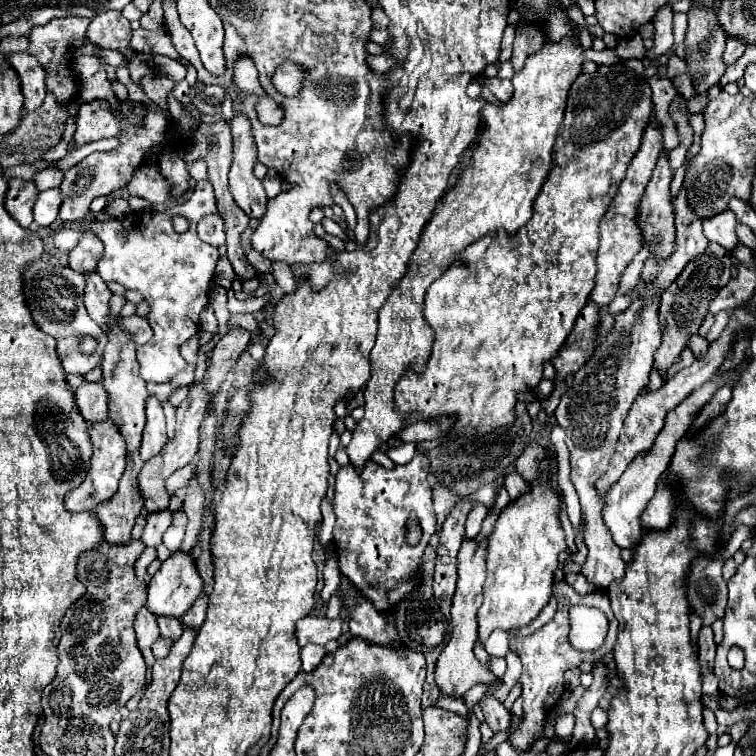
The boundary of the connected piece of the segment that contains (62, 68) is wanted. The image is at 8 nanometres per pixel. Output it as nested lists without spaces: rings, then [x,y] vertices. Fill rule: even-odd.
[[[69,16],[69,18],[55,18],[51,22],[47,22],[45,26],[37,26],[31,30],[29,34],[29,48],[27,52],[31,56],[35,56],[39,60],[39,64],[47,70],[47,90],[55,94],[57,104],[59,106],[67,106],[79,92],[77,84],[79,80],[73,78],[73,54],[71,54],[71,44],[75,40],[83,40],[87,26],[89,26],[89,18],[77,18],[77,16]]]

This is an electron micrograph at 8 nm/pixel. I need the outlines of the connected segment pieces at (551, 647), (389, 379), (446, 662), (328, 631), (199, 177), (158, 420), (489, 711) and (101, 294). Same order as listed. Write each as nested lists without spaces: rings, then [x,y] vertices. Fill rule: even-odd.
[[[565,580],[561,582],[555,582],[553,586],[553,596],[557,600],[557,612],[555,612],[555,618],[551,622],[547,622],[543,628],[539,628],[535,634],[531,636],[525,636],[525,638],[517,638],[515,634],[509,634],[509,648],[511,652],[515,652],[521,662],[523,662],[523,672],[521,672],[521,698],[523,698],[523,728],[519,728],[517,732],[511,734],[509,742],[525,752],[529,742],[535,740],[535,736],[541,736],[543,734],[543,720],[547,716],[547,712],[559,702],[561,694],[563,694],[563,674],[565,670],[569,668],[577,668],[581,662],[591,662],[595,664],[597,660],[603,658],[603,654],[611,652],[613,646],[615,646],[615,640],[617,640],[617,620],[611,612],[611,606],[609,606],[609,596],[605,590],[597,590],[593,594],[587,594],[587,596],[581,596],[577,594]],[[571,604],[587,604],[587,606],[595,606],[599,610],[605,612],[605,616],[609,618],[609,634],[607,634],[607,640],[605,644],[597,650],[597,652],[577,652],[571,648],[571,644],[567,642],[567,632],[569,632],[569,608]]]
[[[571,36],[555,46],[543,46],[537,54],[525,60],[521,74],[513,76],[513,98],[501,108],[489,102],[483,106],[483,118],[489,118],[489,130],[485,130],[485,138],[481,138],[481,148],[473,152],[471,166],[459,174],[455,186],[441,198],[435,208],[437,214],[433,210],[433,216],[421,234],[421,242],[411,254],[405,278],[381,308],[377,342],[371,350],[371,378],[363,392],[365,416],[357,422],[347,446],[351,464],[357,470],[363,470],[373,452],[405,428],[403,414],[395,410],[393,390],[409,368],[421,376],[431,356],[429,350],[435,340],[435,330],[423,316],[427,288],[455,262],[455,256],[461,250],[481,236],[495,232],[497,228],[515,234],[529,222],[533,202],[551,170],[553,142],[561,126],[567,92],[573,80],[581,74],[583,50],[575,44],[577,38]]]
[[[465,540],[459,550],[459,582],[457,582],[457,592],[453,596],[453,606],[451,606],[453,632],[435,668],[435,678],[443,696],[461,698],[475,684],[487,684],[491,688],[499,680],[473,654],[473,646],[477,640],[477,610],[483,602],[483,574],[485,574],[485,556],[487,556],[485,548],[487,548],[487,540],[483,540],[481,544],[477,544],[475,540]]]
[[[307,616],[301,622],[297,622],[297,644],[303,648],[305,644],[321,644],[325,646],[329,640],[337,640],[341,636],[341,620],[327,620],[327,618],[313,618]]]
[[[203,159],[193,162],[193,165],[188,164],[188,170],[191,177],[197,182],[207,179],[207,163]]]
[[[149,396],[149,400],[147,400],[147,424],[143,430],[139,454],[143,460],[149,460],[149,458],[157,456],[165,444],[167,444],[167,432],[165,432],[163,408],[155,396]]]
[[[483,696],[479,704],[481,704],[485,720],[487,720],[487,724],[491,726],[493,732],[501,732],[511,724],[511,712],[497,698]]]
[[[91,272],[87,276],[87,286],[85,286],[85,306],[93,322],[97,322],[101,328],[107,326],[109,322],[109,298],[111,290],[103,282],[103,278],[97,272]]]

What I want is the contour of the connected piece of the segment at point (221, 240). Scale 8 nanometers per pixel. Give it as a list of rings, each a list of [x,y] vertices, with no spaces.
[[[209,214],[209,216],[203,216],[199,226],[197,226],[197,234],[213,244],[213,246],[223,246],[225,244],[225,228],[223,228],[223,220],[219,214]]]

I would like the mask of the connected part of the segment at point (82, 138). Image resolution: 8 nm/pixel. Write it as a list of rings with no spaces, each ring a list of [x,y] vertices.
[[[93,100],[89,104],[83,104],[77,114],[77,130],[71,140],[73,144],[69,144],[69,152],[93,140],[121,136],[121,130],[123,128],[113,118],[105,100]]]

